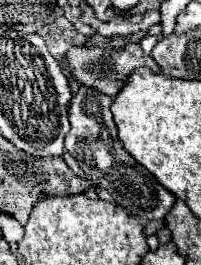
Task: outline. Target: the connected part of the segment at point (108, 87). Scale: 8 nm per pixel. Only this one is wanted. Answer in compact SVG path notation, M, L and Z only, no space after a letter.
M128 43L122 49L108 49L108 47L72 47L66 55L66 75L70 75L78 85L88 85L90 89L96 89L100 93L106 93L108 97L116 97L120 93L120 87L126 85L126 79L132 75L134 69L146 65L154 73L160 73L158 63L142 51L138 43Z

